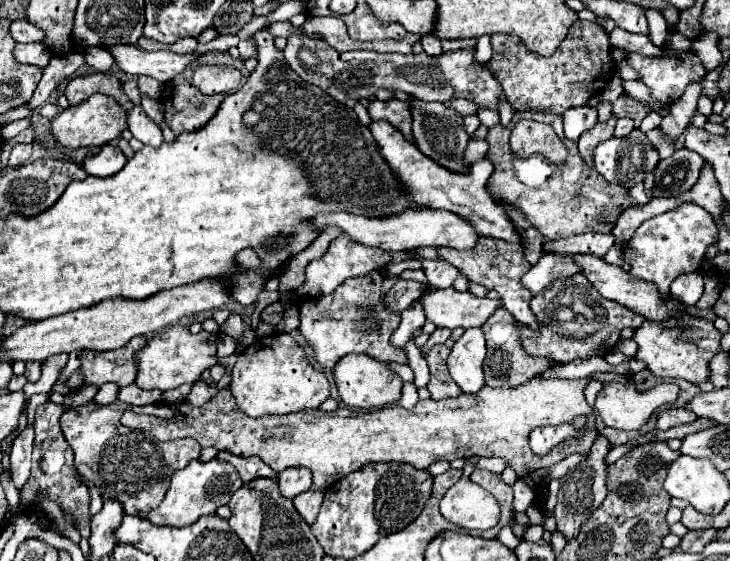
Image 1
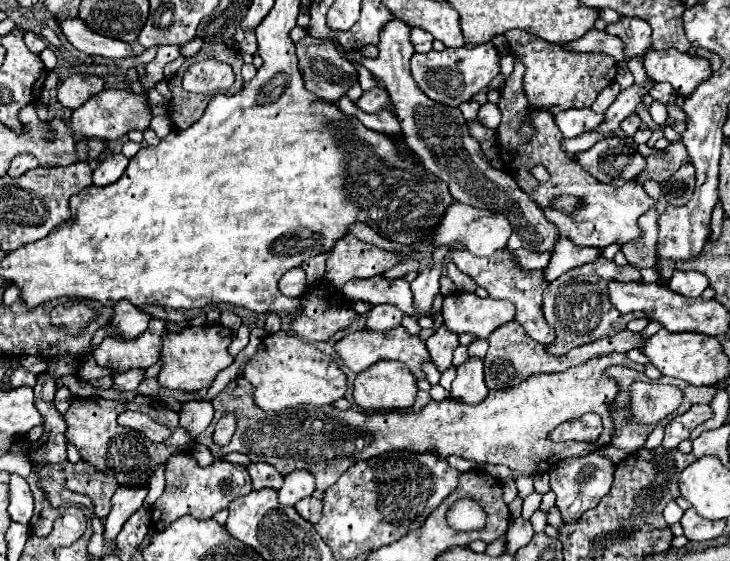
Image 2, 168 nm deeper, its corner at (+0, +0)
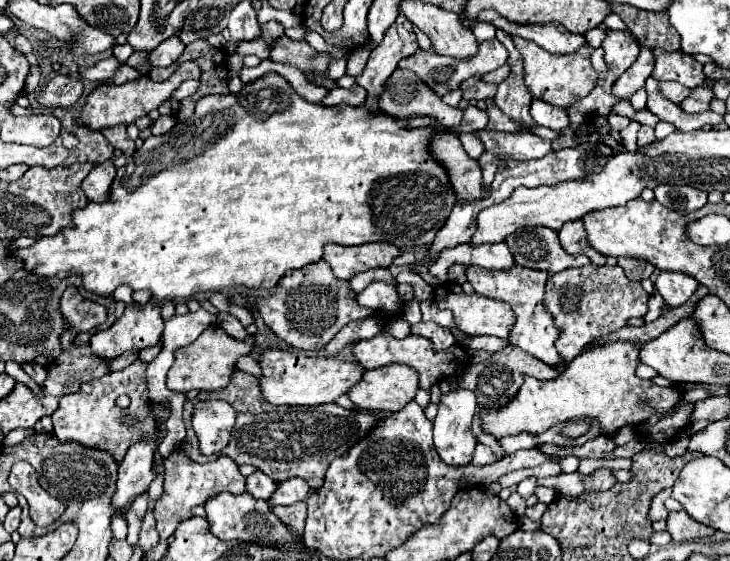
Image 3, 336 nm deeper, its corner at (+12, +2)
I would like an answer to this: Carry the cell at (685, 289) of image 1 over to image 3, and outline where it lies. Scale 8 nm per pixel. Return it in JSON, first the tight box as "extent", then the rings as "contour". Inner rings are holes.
{"extent":[656,272,696,308],"contour":[[[660,272],[656,278],[656,290],[662,294],[664,302],[670,308],[682,306],[694,294],[696,288],[696,280],[682,272]]]}

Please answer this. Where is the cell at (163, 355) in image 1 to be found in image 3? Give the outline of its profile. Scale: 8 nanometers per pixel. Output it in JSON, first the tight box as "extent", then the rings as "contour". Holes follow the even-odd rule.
{"extent":[168,326,254,392],"contour":[[[220,326],[206,328],[192,344],[182,346],[174,352],[174,364],[168,370],[168,388],[178,392],[190,392],[190,390],[220,390],[228,384],[230,374],[234,372],[234,364],[242,354],[248,354],[252,350],[254,338],[246,340],[234,340],[230,338]]]}

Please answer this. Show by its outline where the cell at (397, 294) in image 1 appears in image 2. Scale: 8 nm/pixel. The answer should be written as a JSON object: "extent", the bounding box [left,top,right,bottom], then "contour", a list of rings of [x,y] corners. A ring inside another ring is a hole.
{"extent":[366,304,404,332],"contour":[[[378,304],[378,306],[374,306],[368,312],[366,328],[376,330],[376,332],[388,332],[388,330],[400,326],[402,316],[404,316],[404,312],[398,310],[396,306],[392,306],[392,304]]]}

